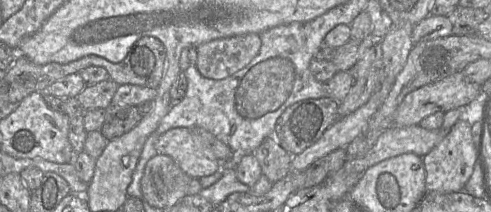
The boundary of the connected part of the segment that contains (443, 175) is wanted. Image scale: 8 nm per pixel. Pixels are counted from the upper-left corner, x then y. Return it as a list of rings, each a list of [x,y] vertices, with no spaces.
[[[459,119],[442,141],[421,158],[426,172],[427,192],[451,193],[463,191],[475,166],[475,149],[471,125],[464,119]]]

